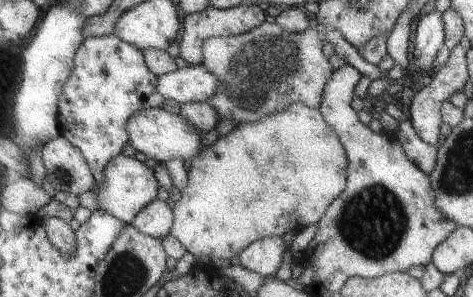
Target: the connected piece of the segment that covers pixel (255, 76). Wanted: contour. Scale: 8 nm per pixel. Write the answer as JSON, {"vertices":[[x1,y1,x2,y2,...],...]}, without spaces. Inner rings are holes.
{"vertices":[[263,24,241,36,211,38,205,42,203,66,219,76,221,92,207,102,217,108,223,120,231,118,239,120,239,124,265,120,267,116,273,116,297,102,319,110,323,88,327,88,335,74,323,44,325,40,317,34,317,30,291,34,279,24]]}

